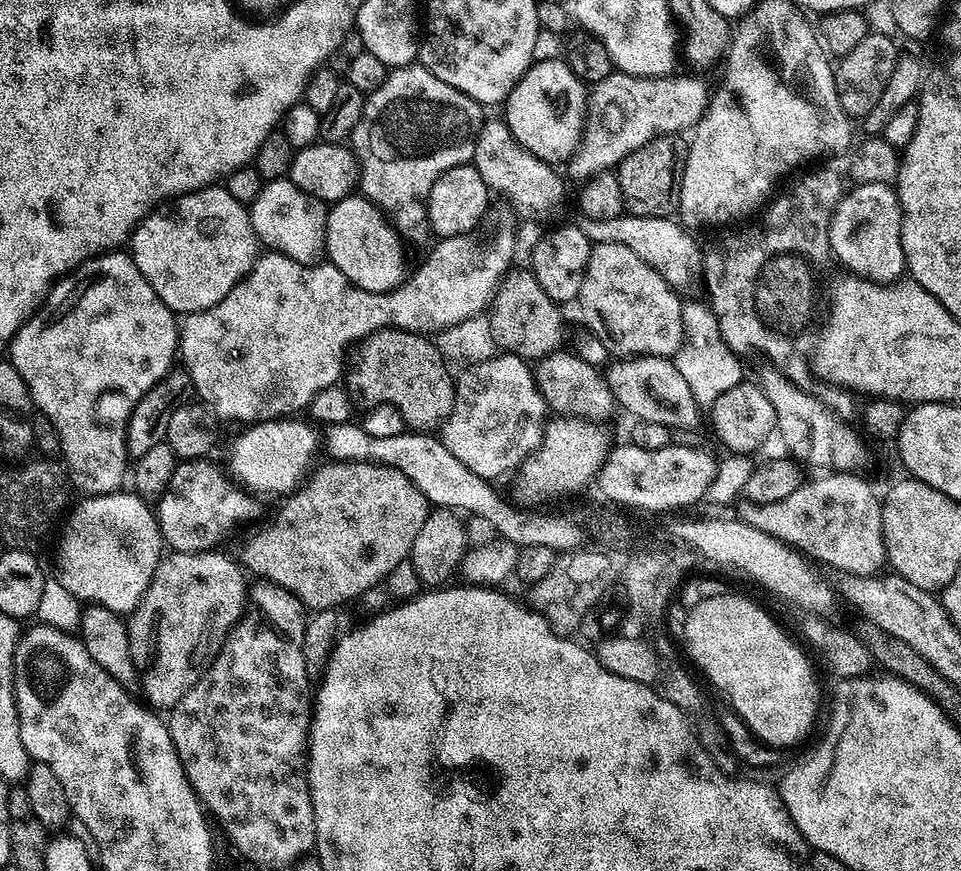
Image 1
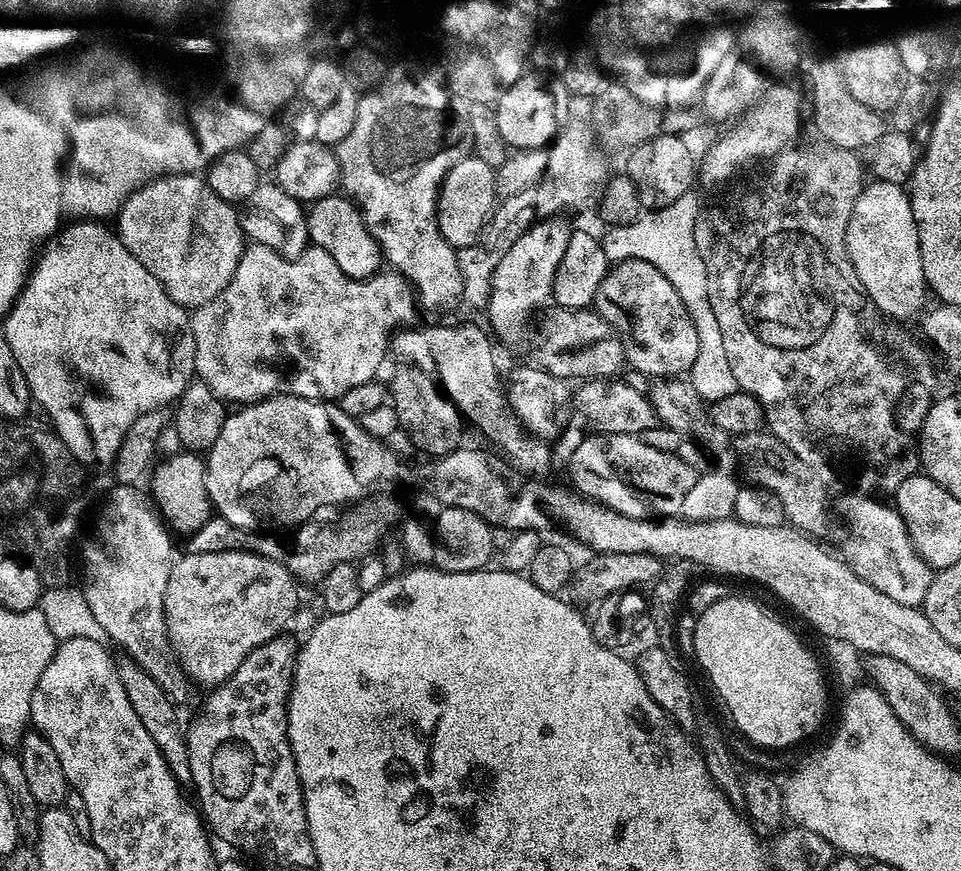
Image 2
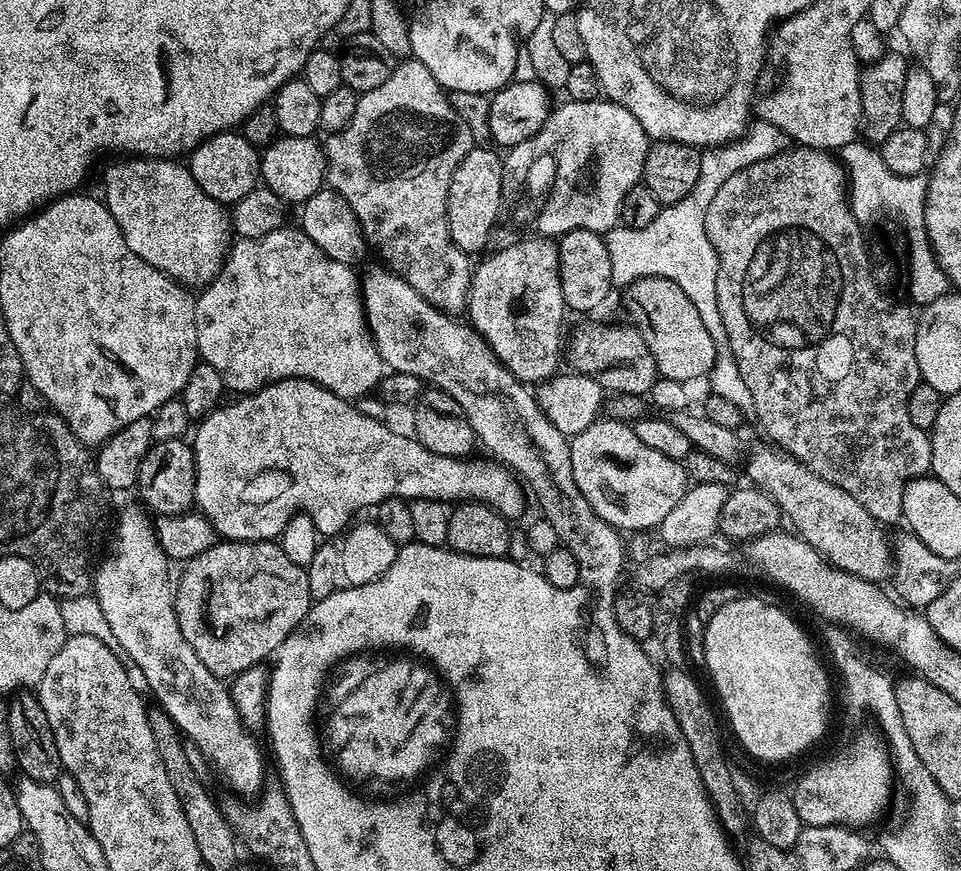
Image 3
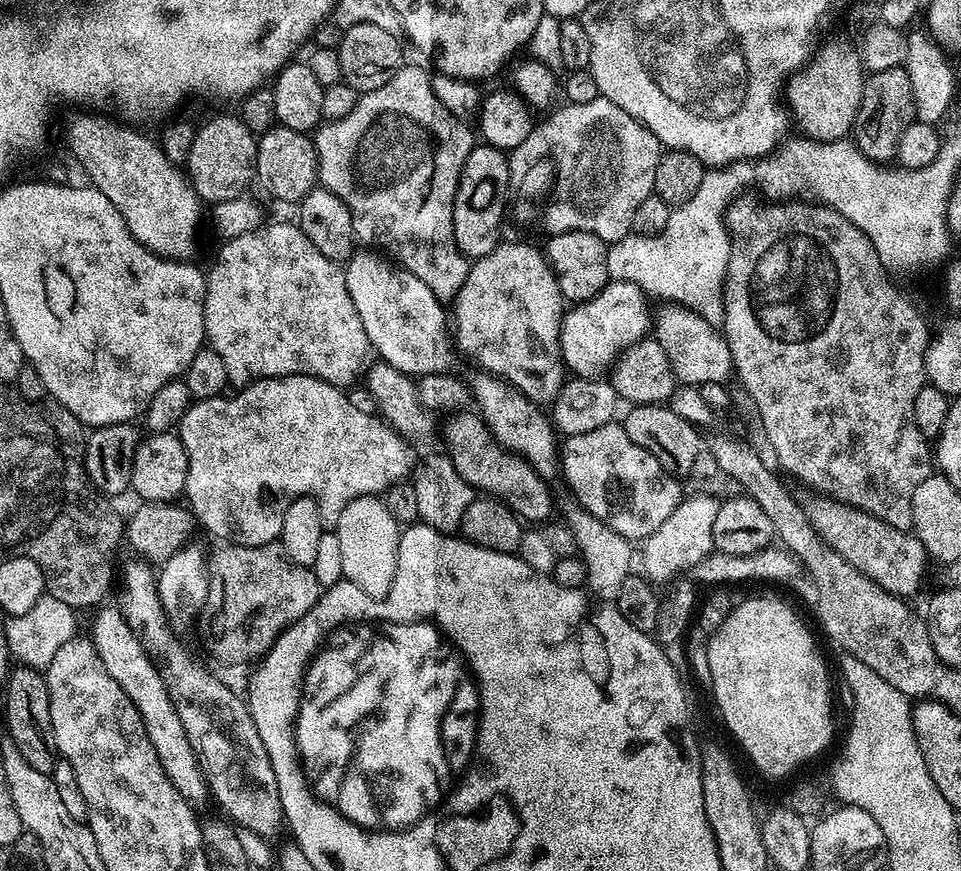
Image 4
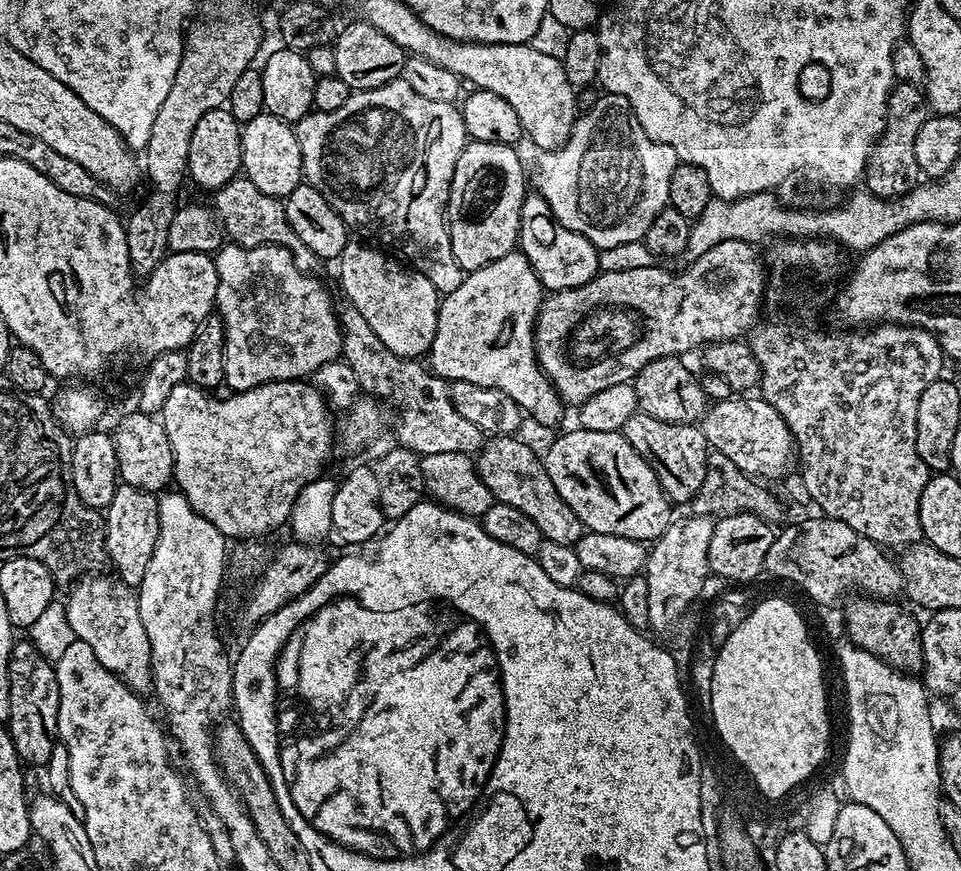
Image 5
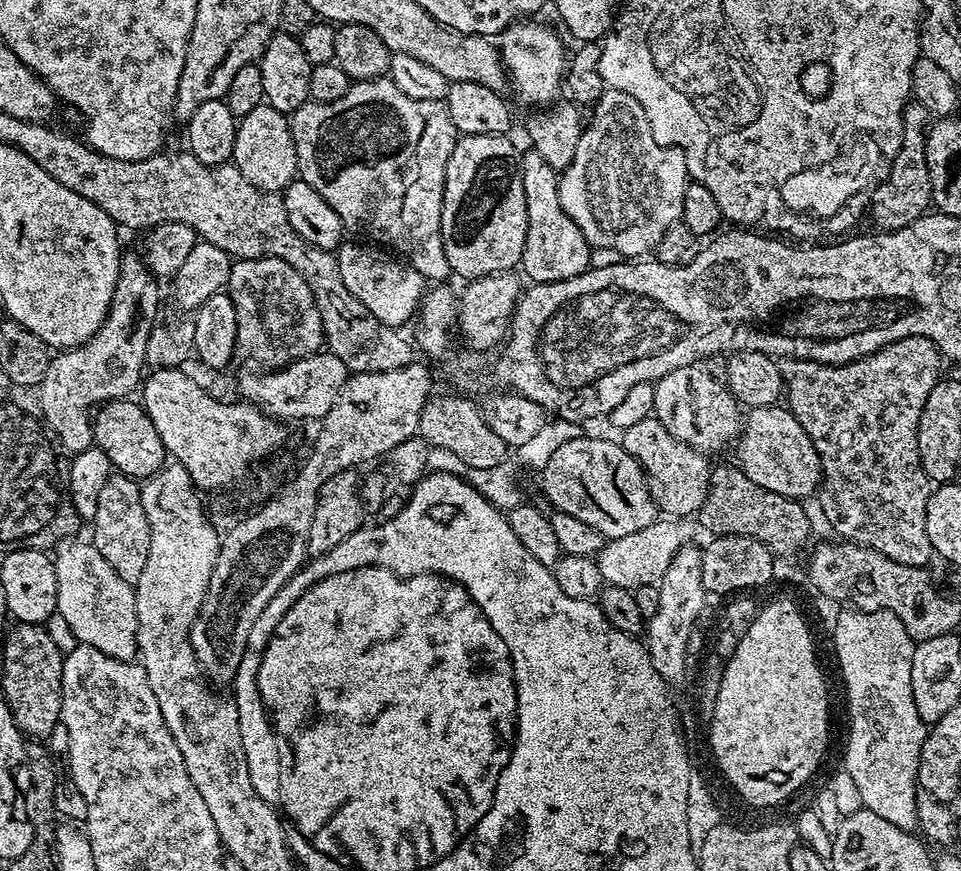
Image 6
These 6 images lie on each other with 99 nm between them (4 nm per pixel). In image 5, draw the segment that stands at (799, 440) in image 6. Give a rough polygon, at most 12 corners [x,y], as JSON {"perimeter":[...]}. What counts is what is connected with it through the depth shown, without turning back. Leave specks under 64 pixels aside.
{"perimeter":[[761,396],[715,401],[709,447],[753,478],[795,459],[785,420]]}

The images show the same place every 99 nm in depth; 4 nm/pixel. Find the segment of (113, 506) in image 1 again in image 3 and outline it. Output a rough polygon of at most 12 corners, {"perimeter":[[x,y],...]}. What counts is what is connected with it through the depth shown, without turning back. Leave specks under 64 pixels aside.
{"perimeter":[[132,508],[96,600],[155,703],[236,795],[264,752],[176,617],[149,513]]}

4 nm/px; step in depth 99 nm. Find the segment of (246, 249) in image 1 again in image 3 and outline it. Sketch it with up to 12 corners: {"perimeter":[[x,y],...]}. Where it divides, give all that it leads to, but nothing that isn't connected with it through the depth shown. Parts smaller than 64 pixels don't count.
{"perimeter":[[129,155],[102,199],[126,246],[211,284],[229,209],[175,159]]}

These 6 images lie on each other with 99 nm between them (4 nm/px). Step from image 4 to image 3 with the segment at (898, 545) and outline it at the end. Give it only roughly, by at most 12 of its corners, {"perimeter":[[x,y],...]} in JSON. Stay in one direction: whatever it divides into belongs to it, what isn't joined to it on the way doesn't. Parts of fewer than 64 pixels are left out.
{"perimeter":[[775,446],[748,468],[833,568],[884,582],[885,525]]}

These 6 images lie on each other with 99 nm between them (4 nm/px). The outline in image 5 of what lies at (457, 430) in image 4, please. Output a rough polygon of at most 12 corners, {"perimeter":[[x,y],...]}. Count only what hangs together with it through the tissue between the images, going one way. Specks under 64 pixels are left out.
{"perimeter":[[515,435],[485,439],[476,472],[495,503],[522,510],[550,542],[584,523],[543,459]]}

